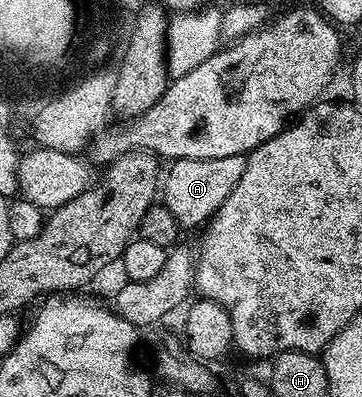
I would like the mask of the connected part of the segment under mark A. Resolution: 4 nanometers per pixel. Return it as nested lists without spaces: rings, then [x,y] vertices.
[[[245,156],[214,157],[213,159],[178,159],[167,168],[162,179],[162,202],[174,213],[181,228],[207,224],[216,210],[234,193],[234,187],[242,181]]]

